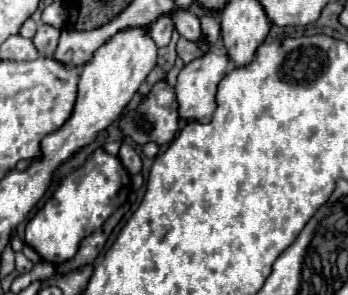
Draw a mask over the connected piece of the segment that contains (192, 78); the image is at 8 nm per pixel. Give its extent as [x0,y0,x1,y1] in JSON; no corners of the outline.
[176,54,230,122]

